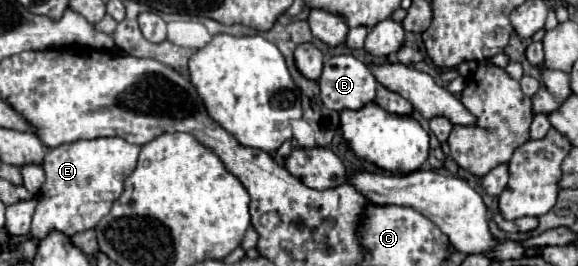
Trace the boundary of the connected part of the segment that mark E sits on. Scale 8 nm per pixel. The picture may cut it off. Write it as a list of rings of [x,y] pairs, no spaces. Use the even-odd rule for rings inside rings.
[[[94,138],[62,144],[44,158],[46,184],[38,192],[38,206],[32,220],[32,236],[44,238],[52,228],[74,236],[94,228],[100,218],[110,214],[114,200],[124,192],[126,178],[134,172],[140,148],[122,138]]]

